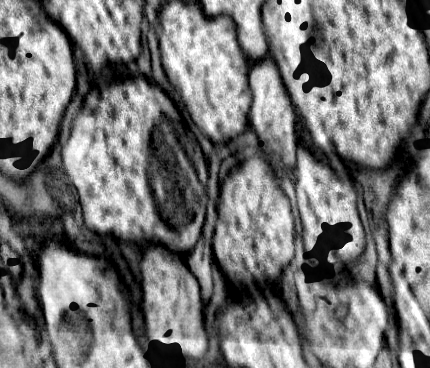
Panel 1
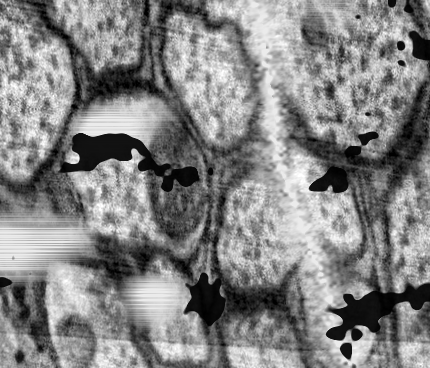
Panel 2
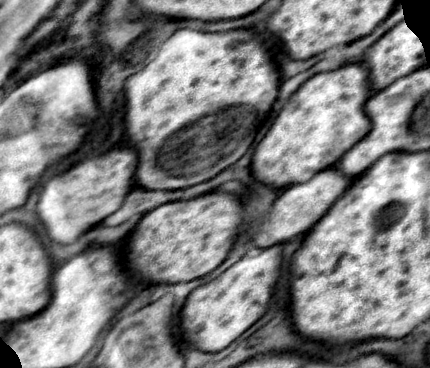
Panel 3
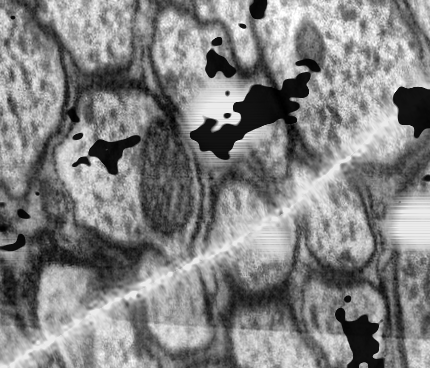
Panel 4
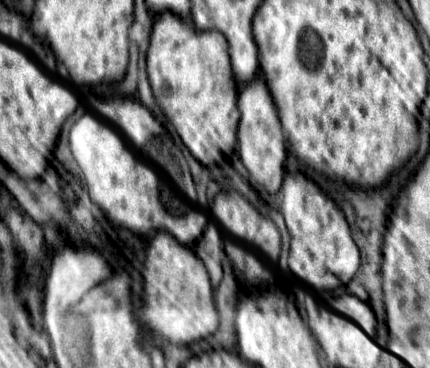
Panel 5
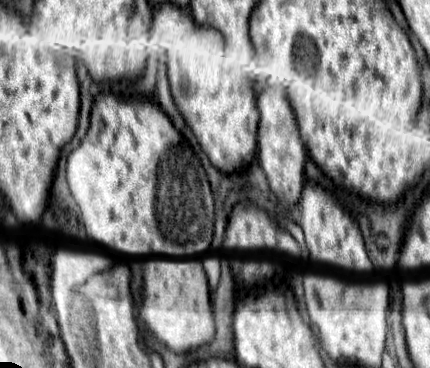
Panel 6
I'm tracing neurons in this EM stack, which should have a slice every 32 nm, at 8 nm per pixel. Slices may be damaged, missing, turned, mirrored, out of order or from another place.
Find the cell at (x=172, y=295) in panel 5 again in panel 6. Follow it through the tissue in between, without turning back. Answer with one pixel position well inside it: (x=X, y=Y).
(x=177, y=308)

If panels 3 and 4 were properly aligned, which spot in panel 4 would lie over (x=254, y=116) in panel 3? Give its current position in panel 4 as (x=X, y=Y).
(x=164, y=124)

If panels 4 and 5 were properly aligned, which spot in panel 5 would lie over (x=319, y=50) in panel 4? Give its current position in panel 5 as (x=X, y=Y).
(x=320, y=53)

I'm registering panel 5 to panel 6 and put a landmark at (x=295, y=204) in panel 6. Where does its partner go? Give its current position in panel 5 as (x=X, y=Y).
(x=276, y=194)

